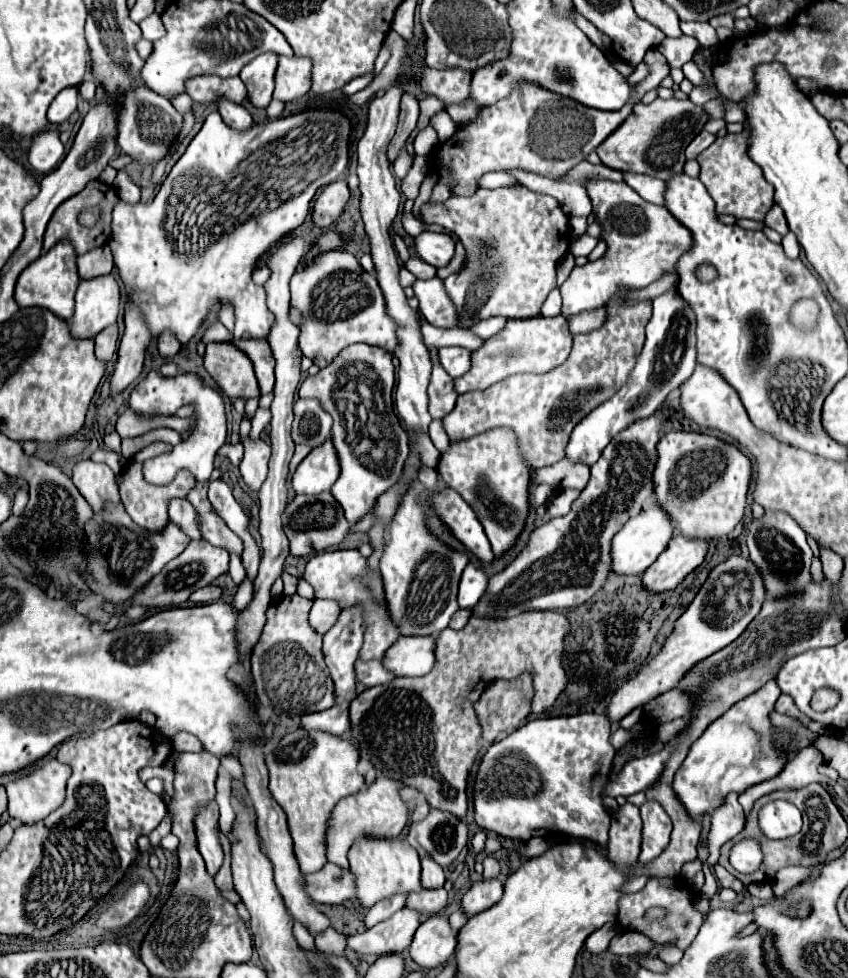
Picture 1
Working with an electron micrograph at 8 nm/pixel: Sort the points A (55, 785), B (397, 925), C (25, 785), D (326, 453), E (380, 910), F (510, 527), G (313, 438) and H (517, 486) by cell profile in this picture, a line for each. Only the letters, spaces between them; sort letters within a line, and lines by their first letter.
A C
B
D
E
F H
G

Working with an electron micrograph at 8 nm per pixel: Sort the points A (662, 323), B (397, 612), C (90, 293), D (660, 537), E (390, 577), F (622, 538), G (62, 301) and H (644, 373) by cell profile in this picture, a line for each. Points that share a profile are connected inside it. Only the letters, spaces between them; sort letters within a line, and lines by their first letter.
A H
B E
C
D F
G

